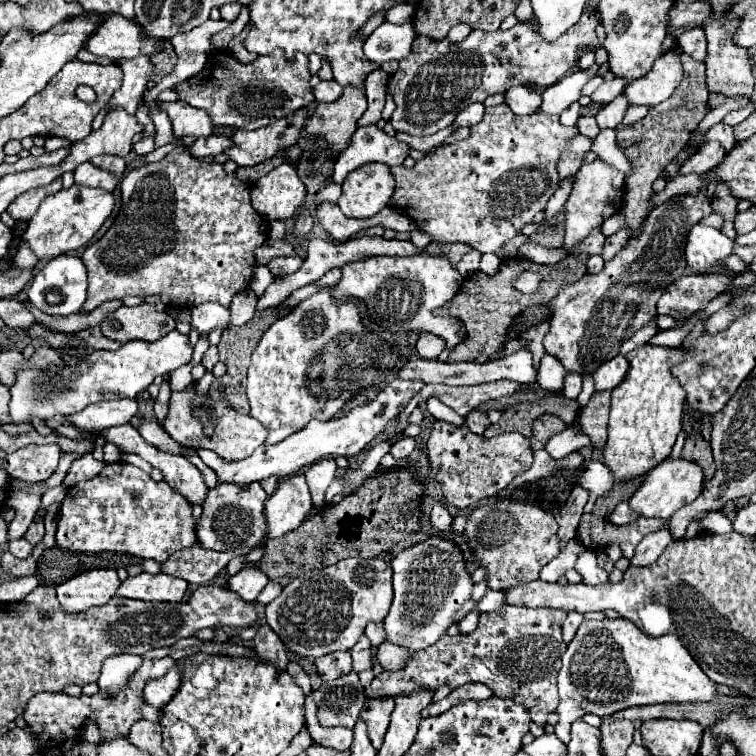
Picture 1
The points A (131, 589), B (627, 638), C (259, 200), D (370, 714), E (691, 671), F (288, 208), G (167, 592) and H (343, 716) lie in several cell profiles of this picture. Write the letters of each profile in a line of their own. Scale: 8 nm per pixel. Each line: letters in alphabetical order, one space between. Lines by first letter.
A G
B E
C F
D
H

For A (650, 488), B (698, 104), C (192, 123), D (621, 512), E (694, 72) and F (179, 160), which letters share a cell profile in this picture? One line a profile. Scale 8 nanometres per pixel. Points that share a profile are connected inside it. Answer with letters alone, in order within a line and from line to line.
A
B E
C
D
F

